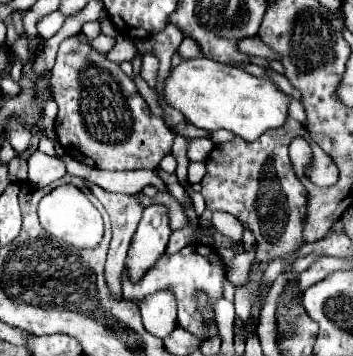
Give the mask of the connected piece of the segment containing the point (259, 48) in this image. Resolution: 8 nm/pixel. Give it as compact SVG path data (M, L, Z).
M246 37L242 41L238 41L238 49L242 53L248 53L248 55L256 55L256 57L262 57L262 59L276 59L280 61L280 55L270 51L266 47L266 43L262 43L258 37Z

